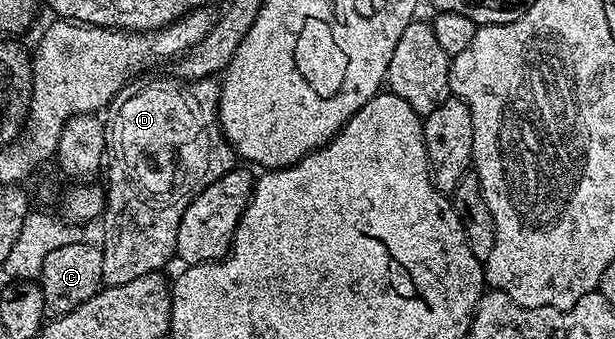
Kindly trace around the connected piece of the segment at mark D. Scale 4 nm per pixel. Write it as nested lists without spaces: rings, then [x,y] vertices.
[[[214,77],[154,79],[147,87],[132,92],[130,96],[127,94],[113,108],[114,116],[108,119],[106,133],[106,183],[104,210],[100,216],[102,235],[110,239],[110,244],[101,248],[102,282],[105,286],[124,285],[128,281],[136,281],[136,277],[141,275],[161,272],[162,266],[170,258],[175,258],[176,233],[180,229],[184,209],[188,209],[190,202],[201,191],[208,189],[212,181],[224,177],[224,173],[236,166],[234,148],[224,137],[222,126],[218,123],[219,86],[219,80]]]

